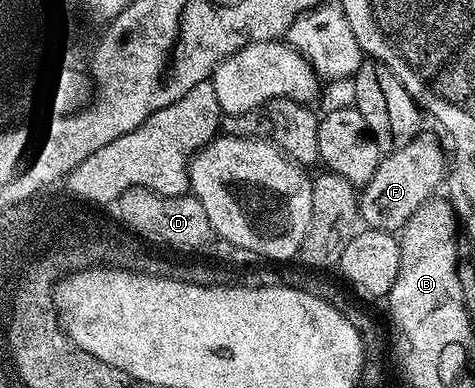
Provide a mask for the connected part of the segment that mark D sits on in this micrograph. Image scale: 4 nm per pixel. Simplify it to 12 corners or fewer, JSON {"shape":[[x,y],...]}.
{"shape":[[129,188],[120,223],[150,245],[203,247],[215,236],[197,197]]}

